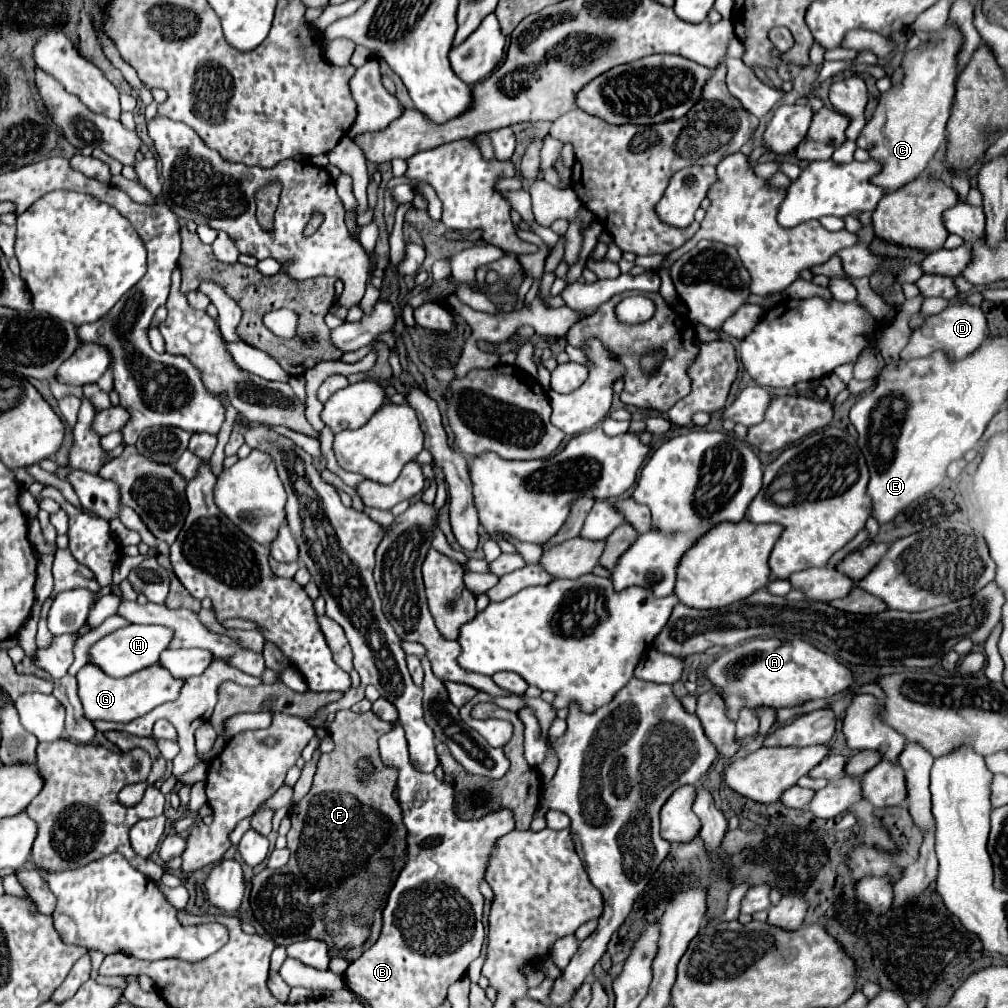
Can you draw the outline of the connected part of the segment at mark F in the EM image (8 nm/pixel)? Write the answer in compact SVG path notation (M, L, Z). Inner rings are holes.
M351 709L339 711L333 723L329 725L329 735L335 739L335 749L327 755L321 755L311 791L303 797L301 803L297 803L291 809L291 829L287 833L287 847L291 851L289 863L277 871L263 869L251 881L253 889L249 901L253 915L267 931L267 935L275 941L275 945L287 947L291 943L299 943L305 939L319 939L325 941L333 953L340 949L339 957L343 957L343 951L348 951L344 958L351 962L359 958L379 938L383 925L382 913L387 905L389 891L393 889L395 879L407 861L407 841L405 841L407 829L401 819L399 801L393 797L398 770L394 767L385 767L379 759L377 749L377 739L391 729L393 723L379 719L375 713L357 715ZM363 757L373 765L373 771L360 782L357 762ZM365 873L367 873L367 887L363 887L361 883L365 879L363 877Z

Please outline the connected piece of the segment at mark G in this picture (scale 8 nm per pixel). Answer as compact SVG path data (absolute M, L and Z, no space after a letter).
M85 665L77 673L77 679L79 679L77 695L83 705L83 715L89 721L117 721L117 723L129 723L129 721L145 715L147 711L155 709L161 703L175 701L179 697L179 689L183 685L181 679L175 679L169 671L165 671L163 667L157 667L157 665L135 671L133 675L127 675L123 679L111 679L109 675L103 675L103 671L99 671L99 667Z

